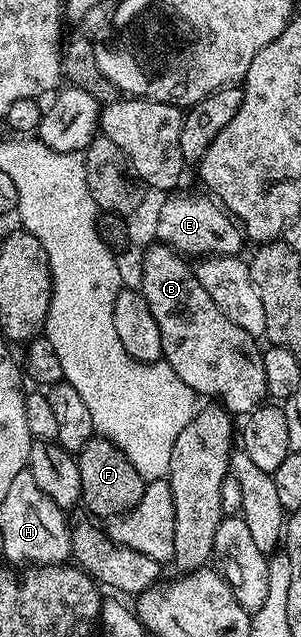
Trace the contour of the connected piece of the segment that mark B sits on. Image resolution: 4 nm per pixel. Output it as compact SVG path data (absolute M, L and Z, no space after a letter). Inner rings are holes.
M154 243L154 246L142 257L142 298L148 303L148 311L152 311L152 319L156 319L156 327L160 327L162 340L162 357L192 387L199 398L213 399L231 415L245 415L257 409L267 400L264 383L264 359L262 349L255 338L244 331L244 327L236 327L220 307L216 307L212 295L204 291L204 283L194 273L194 265L183 254L175 252L169 245Z

